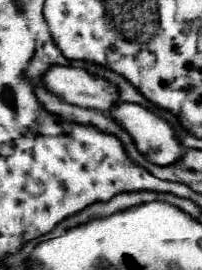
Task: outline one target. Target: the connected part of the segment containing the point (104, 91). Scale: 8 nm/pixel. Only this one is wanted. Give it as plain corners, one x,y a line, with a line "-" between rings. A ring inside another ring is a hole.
53,65
43,73
41,81
53,95
71,105
109,111
117,103
117,89
101,77
89,75
85,69

